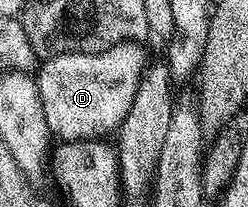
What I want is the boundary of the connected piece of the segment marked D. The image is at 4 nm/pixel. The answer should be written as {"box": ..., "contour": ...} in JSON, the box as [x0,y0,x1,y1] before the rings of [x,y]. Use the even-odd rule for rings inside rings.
{"box":[34,43,146,141],"contour":[[[125,43],[101,53],[58,53],[55,57],[47,58],[39,66],[34,78],[41,93],[42,108],[53,138],[63,141],[84,141],[104,135],[107,129],[119,128],[130,111],[130,103],[134,103],[140,76],[146,68],[144,53],[140,48],[139,44]]]}

